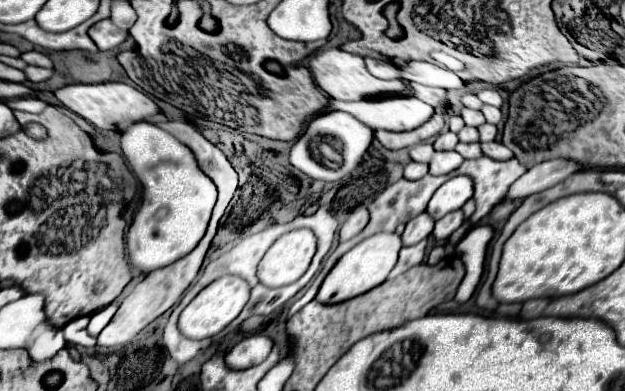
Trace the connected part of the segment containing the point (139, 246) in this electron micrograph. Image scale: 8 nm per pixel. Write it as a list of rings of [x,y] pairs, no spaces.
[[[138,122],[130,126],[122,132],[120,146],[142,184],[142,202],[128,228],[126,248],[132,266],[148,274],[180,260],[198,246],[216,204],[216,186],[202,174],[194,152],[156,124]]]

